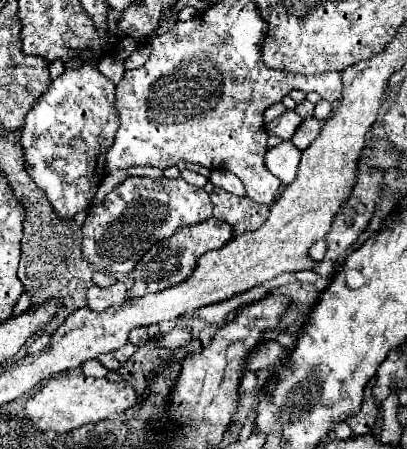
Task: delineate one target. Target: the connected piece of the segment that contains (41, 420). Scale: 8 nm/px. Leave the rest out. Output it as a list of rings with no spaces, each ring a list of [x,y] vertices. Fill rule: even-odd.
[[[61,374],[49,378],[35,396],[27,400],[25,418],[31,420],[39,432],[69,432],[83,424],[123,414],[135,402],[135,390],[127,382],[109,382],[107,378],[89,378],[83,374]]]

